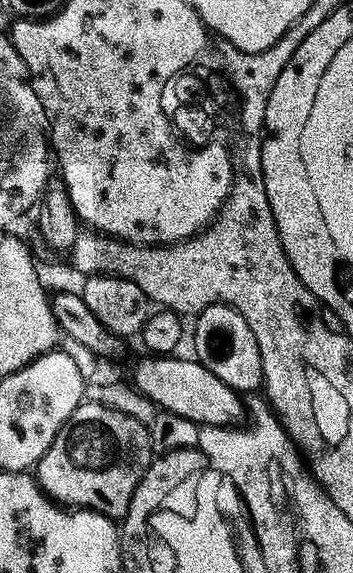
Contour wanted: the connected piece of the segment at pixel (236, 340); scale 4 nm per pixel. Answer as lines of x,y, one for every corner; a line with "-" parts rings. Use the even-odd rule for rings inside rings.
210,306
205,308
205,312
201,312
195,319
195,354
194,357
205,368
209,368
209,372
213,372
213,376
217,376
217,380
221,380
240,396
251,394
254,390
262,391
265,386
263,377
263,361
261,360
261,348
257,348
257,336
253,336
253,328
249,328
249,324
245,321
245,316
241,316
241,312
237,312
232,306

